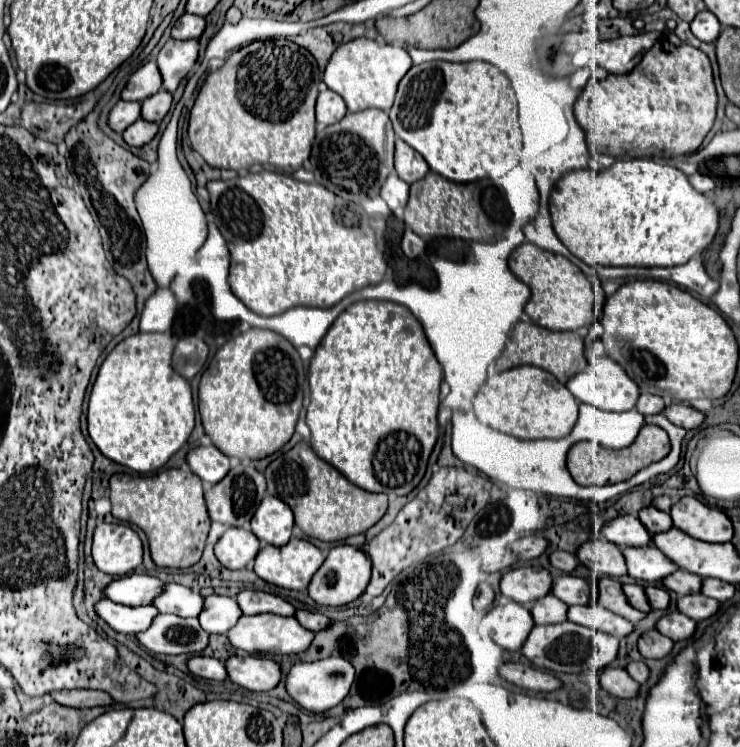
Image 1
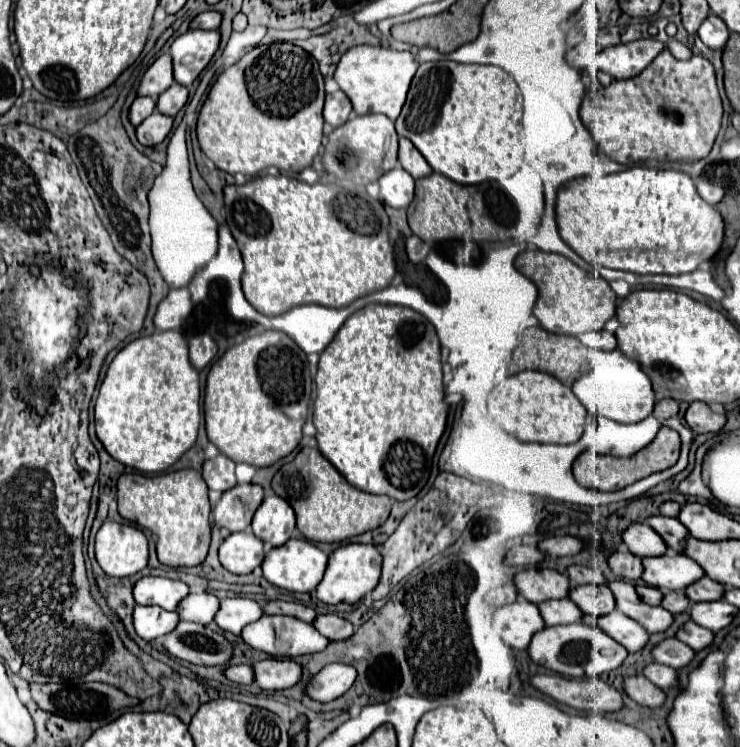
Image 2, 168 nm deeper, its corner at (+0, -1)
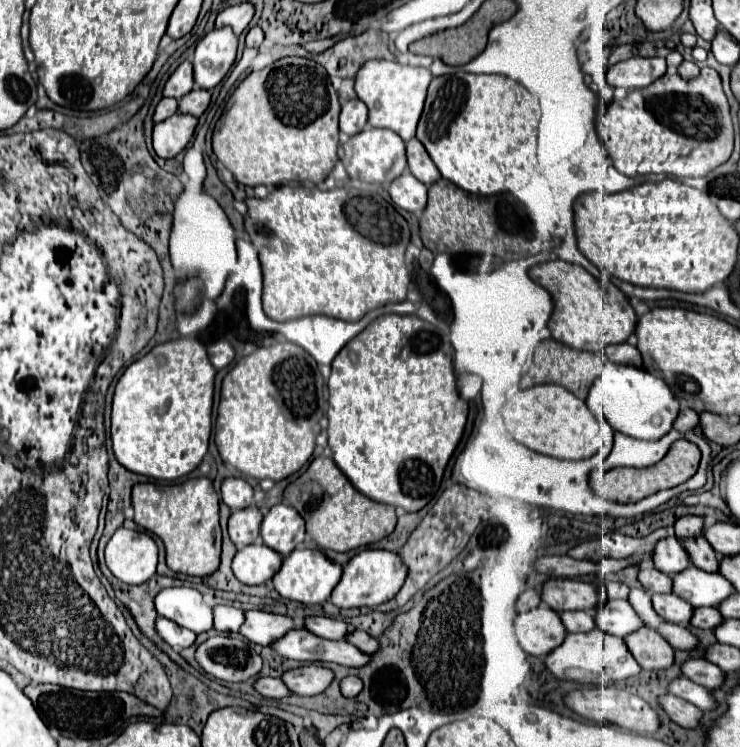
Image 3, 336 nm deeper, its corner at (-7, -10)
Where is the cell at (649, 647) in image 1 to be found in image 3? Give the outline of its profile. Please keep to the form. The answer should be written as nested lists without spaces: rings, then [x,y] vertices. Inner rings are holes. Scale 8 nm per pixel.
[[[687,658],[681,664],[681,674],[705,688],[717,688],[723,682],[723,672],[703,658]]]

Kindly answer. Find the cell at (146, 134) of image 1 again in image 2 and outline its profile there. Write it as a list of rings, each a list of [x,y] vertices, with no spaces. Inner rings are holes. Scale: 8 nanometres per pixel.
[[[158,111],[152,113],[152,117],[144,119],[144,121],[136,127],[138,141],[140,141],[142,145],[148,145],[148,147],[162,143],[162,141],[168,137],[168,133],[170,133],[172,123],[174,123],[172,117],[168,117],[168,115],[164,115],[164,113],[158,113]]]

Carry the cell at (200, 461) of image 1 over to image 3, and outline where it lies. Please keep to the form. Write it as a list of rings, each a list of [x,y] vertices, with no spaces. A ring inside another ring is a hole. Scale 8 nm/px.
[[[229,476],[221,484],[221,498],[231,510],[247,508],[251,504],[251,496],[253,496],[253,488],[243,478]]]

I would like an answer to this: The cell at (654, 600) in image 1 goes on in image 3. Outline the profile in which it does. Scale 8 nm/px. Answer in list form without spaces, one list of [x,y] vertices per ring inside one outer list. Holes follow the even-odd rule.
[[[695,608],[691,616],[691,626],[695,628],[715,628],[721,622],[721,614],[717,614],[715,608]]]

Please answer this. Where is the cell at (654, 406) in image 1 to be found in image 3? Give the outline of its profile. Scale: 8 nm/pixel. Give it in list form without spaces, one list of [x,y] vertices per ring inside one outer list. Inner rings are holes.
[[[685,408],[685,410],[679,410],[679,416],[673,422],[673,428],[683,434],[687,430],[693,430],[697,426],[697,422],[699,422],[699,414],[695,410],[691,410],[691,408]]]

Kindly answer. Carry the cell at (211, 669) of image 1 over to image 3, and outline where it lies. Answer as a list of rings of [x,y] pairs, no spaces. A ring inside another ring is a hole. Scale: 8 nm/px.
[[[257,678],[253,688],[261,694],[261,696],[267,696],[267,698],[283,698],[283,696],[289,696],[291,692],[283,686],[283,682],[279,678]]]

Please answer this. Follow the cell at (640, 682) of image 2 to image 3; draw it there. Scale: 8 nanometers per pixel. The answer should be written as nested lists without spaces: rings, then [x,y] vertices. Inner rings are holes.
[[[671,694],[659,696],[659,706],[667,712],[667,716],[675,724],[679,724],[683,728],[695,728],[699,722],[699,716],[701,716],[701,710],[697,706],[685,702],[683,698],[671,696]]]

